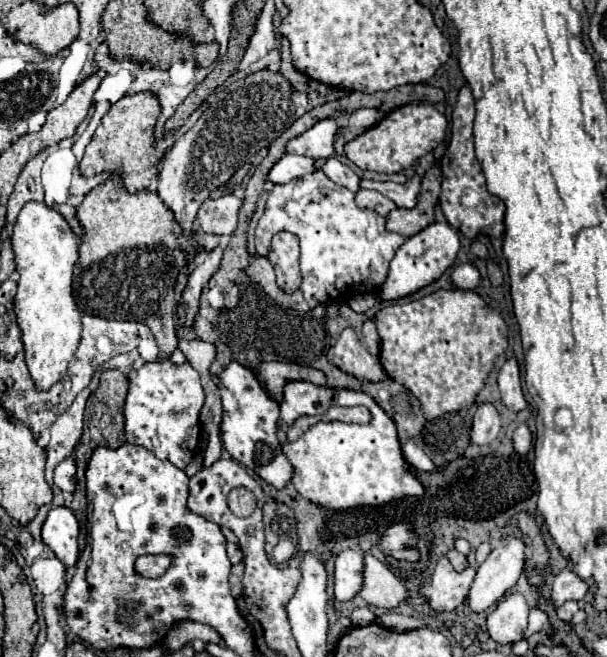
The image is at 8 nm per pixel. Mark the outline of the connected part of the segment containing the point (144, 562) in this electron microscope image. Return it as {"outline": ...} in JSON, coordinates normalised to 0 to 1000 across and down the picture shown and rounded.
{"outline":[[[259,843],[259,846],[232,846],[226,852],[226,871],[239,880],[262,880],[275,871],[278,858],[282,858],[282,846],[275,843]]]}

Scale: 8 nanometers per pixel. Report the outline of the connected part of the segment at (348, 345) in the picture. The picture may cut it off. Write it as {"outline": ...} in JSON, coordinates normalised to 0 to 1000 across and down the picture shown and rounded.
{"outline":[[[578,499],[565,502],[558,518],[542,530],[539,551],[591,578],[624,581],[638,575],[631,557],[624,554],[624,545],[605,536],[605,530],[591,521],[588,508]]]}

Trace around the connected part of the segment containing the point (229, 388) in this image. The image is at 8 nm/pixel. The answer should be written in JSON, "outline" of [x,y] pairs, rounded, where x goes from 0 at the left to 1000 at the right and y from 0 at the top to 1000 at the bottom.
{"outline":[[[381,551],[361,572],[361,597],[367,615],[367,639],[364,639],[364,670],[384,700],[417,715],[437,734],[453,743],[466,743],[483,721],[483,709],[466,694],[460,670],[456,670],[456,639],[460,639],[460,615],[433,594],[417,563]]]}

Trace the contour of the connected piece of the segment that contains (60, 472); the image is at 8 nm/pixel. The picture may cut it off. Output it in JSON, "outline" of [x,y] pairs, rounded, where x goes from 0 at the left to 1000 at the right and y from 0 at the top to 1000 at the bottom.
{"outline":[[[107,697],[94,712],[91,712],[91,740],[104,749],[120,749],[124,746],[124,700]]]}

